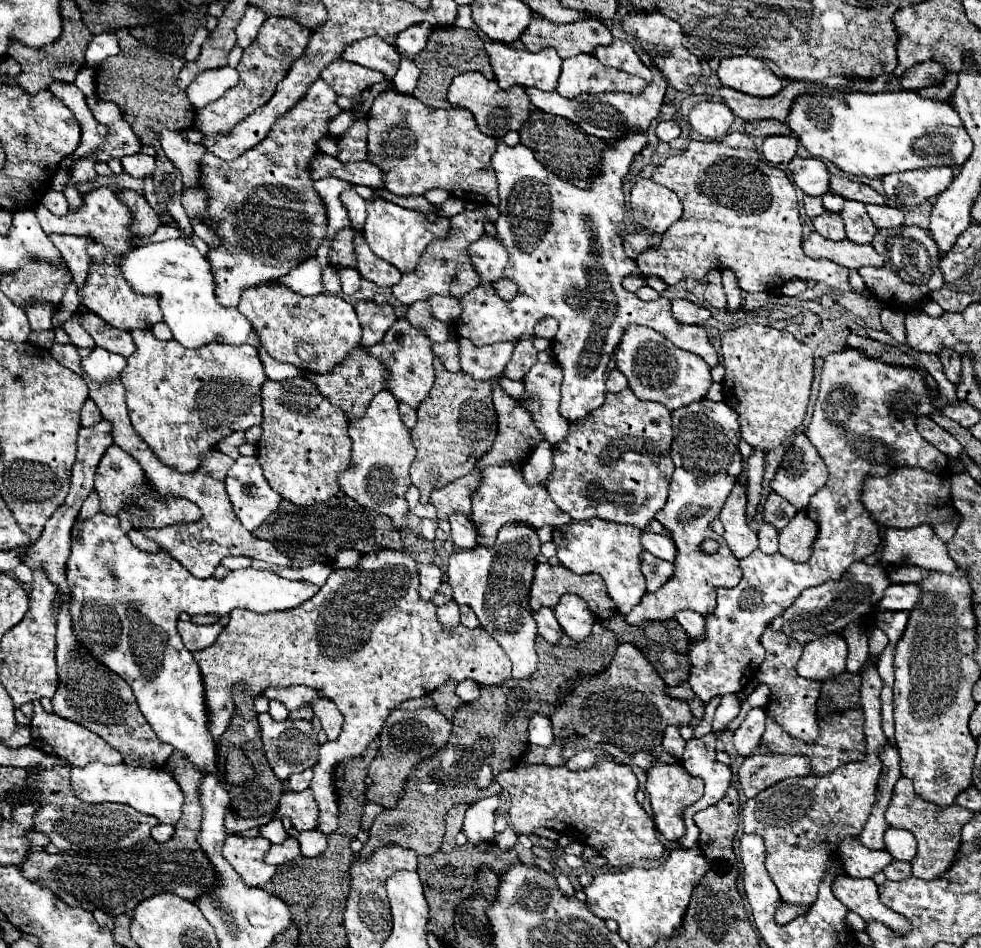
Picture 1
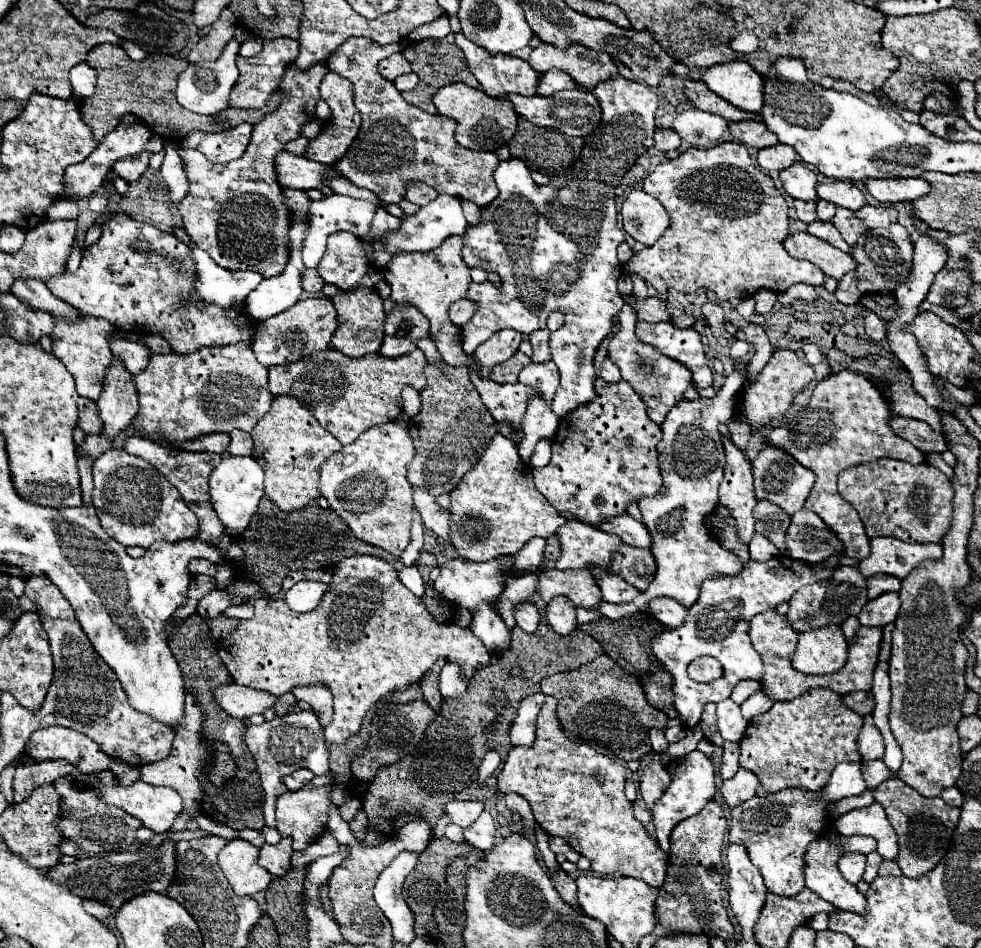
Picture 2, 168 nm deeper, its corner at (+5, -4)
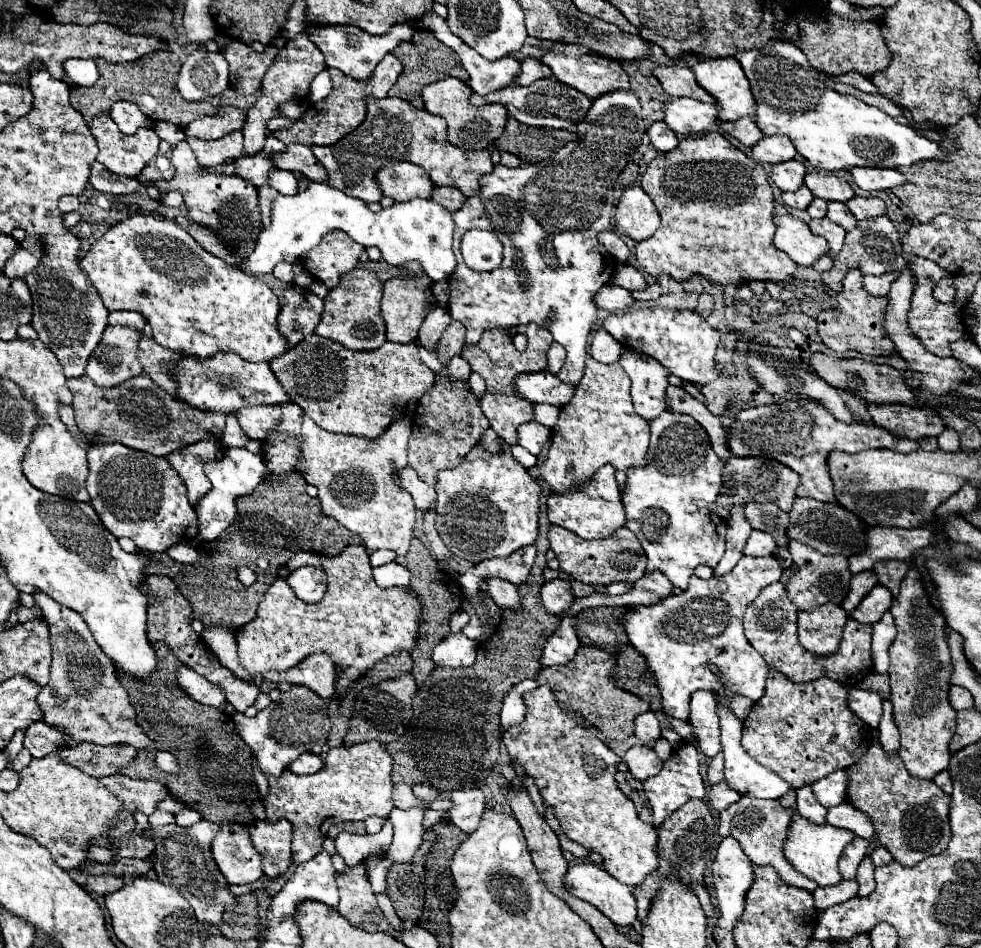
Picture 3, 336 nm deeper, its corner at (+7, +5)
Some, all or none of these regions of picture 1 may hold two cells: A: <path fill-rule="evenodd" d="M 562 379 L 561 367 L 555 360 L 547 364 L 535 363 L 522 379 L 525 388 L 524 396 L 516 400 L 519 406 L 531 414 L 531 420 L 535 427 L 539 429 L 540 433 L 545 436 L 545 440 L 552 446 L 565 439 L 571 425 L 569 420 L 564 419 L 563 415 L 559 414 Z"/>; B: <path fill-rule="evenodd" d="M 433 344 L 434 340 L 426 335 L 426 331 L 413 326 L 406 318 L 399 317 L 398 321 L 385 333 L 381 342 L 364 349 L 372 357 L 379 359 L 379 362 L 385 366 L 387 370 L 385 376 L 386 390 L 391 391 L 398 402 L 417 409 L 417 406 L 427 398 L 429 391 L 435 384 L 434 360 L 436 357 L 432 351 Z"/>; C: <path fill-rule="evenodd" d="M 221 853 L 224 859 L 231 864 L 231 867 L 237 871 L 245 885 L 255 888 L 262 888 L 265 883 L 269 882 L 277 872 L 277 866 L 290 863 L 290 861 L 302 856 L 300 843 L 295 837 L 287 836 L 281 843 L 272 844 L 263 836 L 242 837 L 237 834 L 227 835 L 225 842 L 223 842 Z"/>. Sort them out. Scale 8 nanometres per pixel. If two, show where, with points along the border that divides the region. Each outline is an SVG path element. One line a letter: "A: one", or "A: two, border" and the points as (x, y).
A: one
B: one
C: two, border (271, 843), (264, 854), (264, 859), (276, 866)

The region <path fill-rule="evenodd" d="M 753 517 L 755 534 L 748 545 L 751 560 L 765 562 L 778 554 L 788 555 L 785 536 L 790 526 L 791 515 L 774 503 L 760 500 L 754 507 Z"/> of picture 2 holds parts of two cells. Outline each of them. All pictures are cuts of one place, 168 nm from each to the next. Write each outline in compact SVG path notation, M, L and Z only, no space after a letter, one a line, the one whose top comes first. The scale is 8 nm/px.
M766 500L758 501L753 510L755 533L764 535L766 539L777 547L779 554L788 555L785 540L786 530L790 526L791 515L785 513L781 507Z
M755 533L748 545L751 560L765 562L777 557L779 551L764 535Z

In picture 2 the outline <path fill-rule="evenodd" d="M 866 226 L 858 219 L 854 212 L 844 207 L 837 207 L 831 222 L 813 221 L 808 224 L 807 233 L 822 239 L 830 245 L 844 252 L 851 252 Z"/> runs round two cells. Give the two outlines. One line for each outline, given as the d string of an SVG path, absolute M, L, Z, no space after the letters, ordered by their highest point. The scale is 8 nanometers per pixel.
M837 207L834 218L831 220L832 225L836 227L842 238L846 243L854 246L858 241L858 238L864 231L866 231L866 226L858 219L854 212L850 209L844 207Z
M813 221L813 223L808 224L807 233L830 243L830 245L836 247L836 249L851 252L851 245L844 241L840 232L838 232L831 222Z

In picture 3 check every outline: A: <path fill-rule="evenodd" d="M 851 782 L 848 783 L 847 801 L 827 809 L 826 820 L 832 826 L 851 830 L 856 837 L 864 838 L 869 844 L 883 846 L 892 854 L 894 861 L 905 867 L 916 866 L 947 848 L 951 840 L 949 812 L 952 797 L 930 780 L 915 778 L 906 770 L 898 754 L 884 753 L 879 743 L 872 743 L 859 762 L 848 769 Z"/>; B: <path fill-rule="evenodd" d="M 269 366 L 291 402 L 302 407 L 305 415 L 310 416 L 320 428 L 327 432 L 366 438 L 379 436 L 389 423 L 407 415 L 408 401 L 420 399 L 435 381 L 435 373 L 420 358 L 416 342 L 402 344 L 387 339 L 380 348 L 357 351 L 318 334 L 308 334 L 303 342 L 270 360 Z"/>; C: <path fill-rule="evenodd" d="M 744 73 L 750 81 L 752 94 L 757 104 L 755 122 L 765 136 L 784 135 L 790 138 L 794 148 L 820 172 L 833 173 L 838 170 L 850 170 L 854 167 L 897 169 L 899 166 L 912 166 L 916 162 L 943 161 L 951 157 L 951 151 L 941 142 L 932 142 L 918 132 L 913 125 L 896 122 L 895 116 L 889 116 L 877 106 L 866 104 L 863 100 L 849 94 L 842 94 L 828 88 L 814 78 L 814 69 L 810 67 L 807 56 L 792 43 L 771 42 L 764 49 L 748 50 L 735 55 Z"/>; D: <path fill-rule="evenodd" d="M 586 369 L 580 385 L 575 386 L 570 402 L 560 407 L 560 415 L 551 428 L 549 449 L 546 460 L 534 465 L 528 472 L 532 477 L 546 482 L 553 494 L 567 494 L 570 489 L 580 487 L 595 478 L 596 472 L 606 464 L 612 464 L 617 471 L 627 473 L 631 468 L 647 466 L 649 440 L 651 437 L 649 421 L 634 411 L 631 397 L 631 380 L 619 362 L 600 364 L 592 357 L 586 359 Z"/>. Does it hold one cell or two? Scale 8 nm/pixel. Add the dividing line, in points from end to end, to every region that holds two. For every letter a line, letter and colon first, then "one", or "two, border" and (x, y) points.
A: two, border (847, 801), (862, 809), (872, 819), (876, 840), (879, 844)
B: one
C: one
D: one

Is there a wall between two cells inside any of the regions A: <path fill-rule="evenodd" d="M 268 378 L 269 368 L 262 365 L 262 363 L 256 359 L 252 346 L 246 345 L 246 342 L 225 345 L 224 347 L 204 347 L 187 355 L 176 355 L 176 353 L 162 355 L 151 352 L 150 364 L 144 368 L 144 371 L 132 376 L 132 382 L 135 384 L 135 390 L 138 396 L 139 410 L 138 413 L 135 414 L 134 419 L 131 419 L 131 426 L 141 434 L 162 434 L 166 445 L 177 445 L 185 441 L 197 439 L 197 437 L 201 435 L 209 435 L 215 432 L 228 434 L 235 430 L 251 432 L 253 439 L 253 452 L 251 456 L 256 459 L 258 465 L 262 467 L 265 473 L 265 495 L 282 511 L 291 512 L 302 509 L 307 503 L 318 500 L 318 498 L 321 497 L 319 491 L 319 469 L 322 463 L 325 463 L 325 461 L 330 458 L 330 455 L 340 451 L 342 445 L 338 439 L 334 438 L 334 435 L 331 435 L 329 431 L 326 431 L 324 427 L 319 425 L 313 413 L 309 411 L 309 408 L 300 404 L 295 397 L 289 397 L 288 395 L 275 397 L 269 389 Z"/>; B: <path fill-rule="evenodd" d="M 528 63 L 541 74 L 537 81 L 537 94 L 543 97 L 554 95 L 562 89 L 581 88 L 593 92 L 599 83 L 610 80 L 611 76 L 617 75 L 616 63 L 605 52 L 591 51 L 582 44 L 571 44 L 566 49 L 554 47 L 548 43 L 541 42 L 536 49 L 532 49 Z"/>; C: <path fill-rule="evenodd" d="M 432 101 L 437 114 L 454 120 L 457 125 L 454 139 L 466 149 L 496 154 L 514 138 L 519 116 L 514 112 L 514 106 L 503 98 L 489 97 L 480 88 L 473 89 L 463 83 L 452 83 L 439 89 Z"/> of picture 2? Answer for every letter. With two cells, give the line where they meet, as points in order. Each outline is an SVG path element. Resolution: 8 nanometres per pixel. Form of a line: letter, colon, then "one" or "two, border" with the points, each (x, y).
A: two, border (275, 397), (271, 401), (270, 408), (258, 420), (251, 431)
B: two, border (541, 74), (552, 68), (558, 68), (569, 74), (577, 87)
C: one

